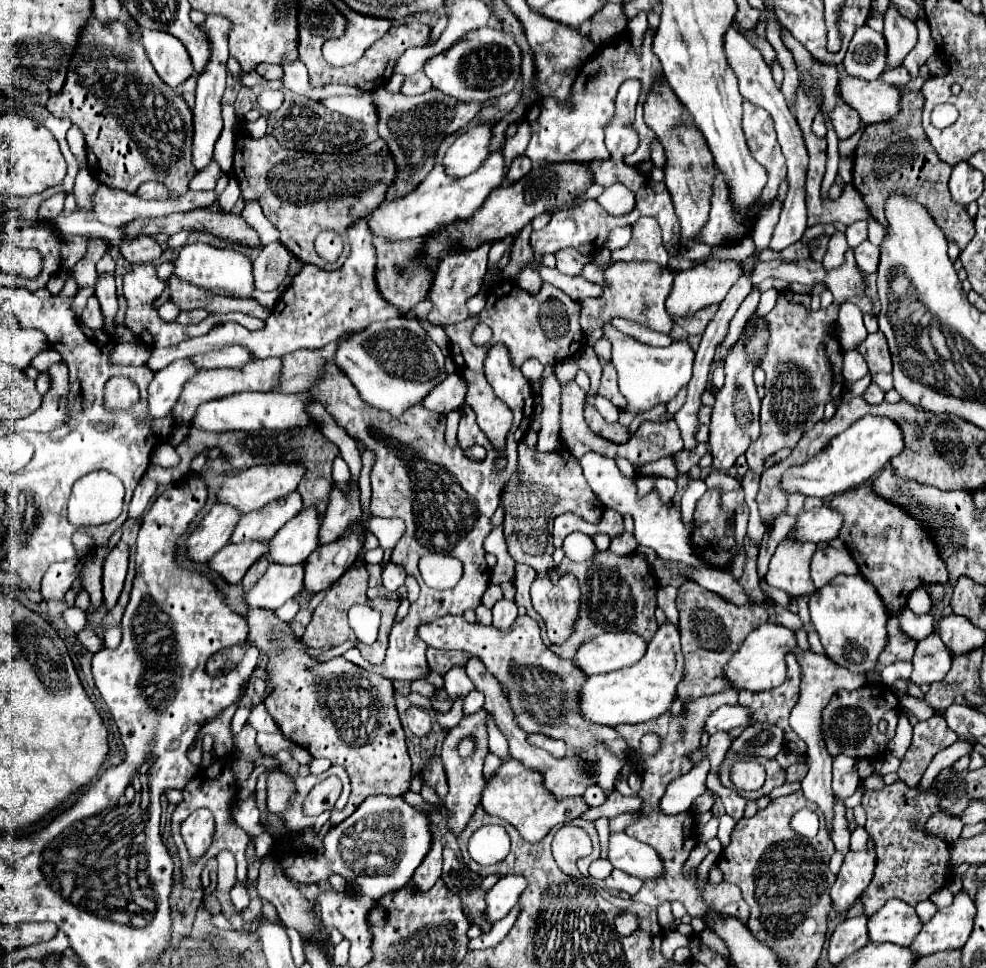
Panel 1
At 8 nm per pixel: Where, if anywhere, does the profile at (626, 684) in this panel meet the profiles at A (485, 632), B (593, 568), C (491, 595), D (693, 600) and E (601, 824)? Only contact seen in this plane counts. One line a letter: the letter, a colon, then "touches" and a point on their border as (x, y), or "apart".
A: touches (580, 711)
B: touches (654, 635)
C: apart
D: touches (683, 661)
E: apart

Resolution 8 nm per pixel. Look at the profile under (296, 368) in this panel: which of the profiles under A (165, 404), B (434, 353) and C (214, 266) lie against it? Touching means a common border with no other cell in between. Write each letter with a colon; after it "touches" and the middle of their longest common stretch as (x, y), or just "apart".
A: apart
B: touches (334, 351)
C: apart

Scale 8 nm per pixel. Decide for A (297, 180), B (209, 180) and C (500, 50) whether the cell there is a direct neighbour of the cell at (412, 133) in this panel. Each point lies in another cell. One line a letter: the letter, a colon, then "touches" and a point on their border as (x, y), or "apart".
A: touches (393, 161)
B: apart
C: touches (456, 98)

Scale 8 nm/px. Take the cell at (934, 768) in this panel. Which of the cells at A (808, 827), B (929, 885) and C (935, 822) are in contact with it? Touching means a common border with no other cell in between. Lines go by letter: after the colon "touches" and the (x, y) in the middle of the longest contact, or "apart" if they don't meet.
A: apart
B: touches (922, 791)
C: apart

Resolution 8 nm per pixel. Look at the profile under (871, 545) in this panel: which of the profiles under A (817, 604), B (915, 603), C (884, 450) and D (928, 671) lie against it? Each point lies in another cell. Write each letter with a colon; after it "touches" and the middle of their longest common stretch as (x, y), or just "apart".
A: touches (885, 609)
B: touches (910, 593)
C: touches (853, 488)
D: touches (914, 651)

